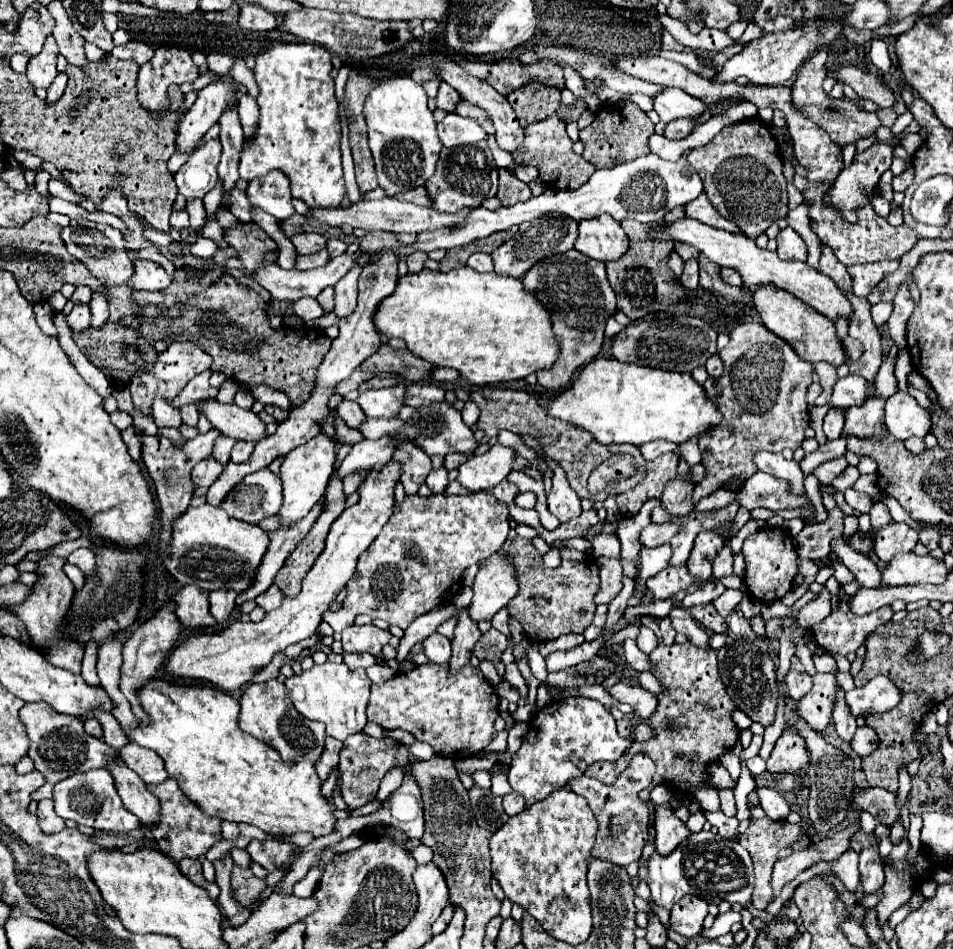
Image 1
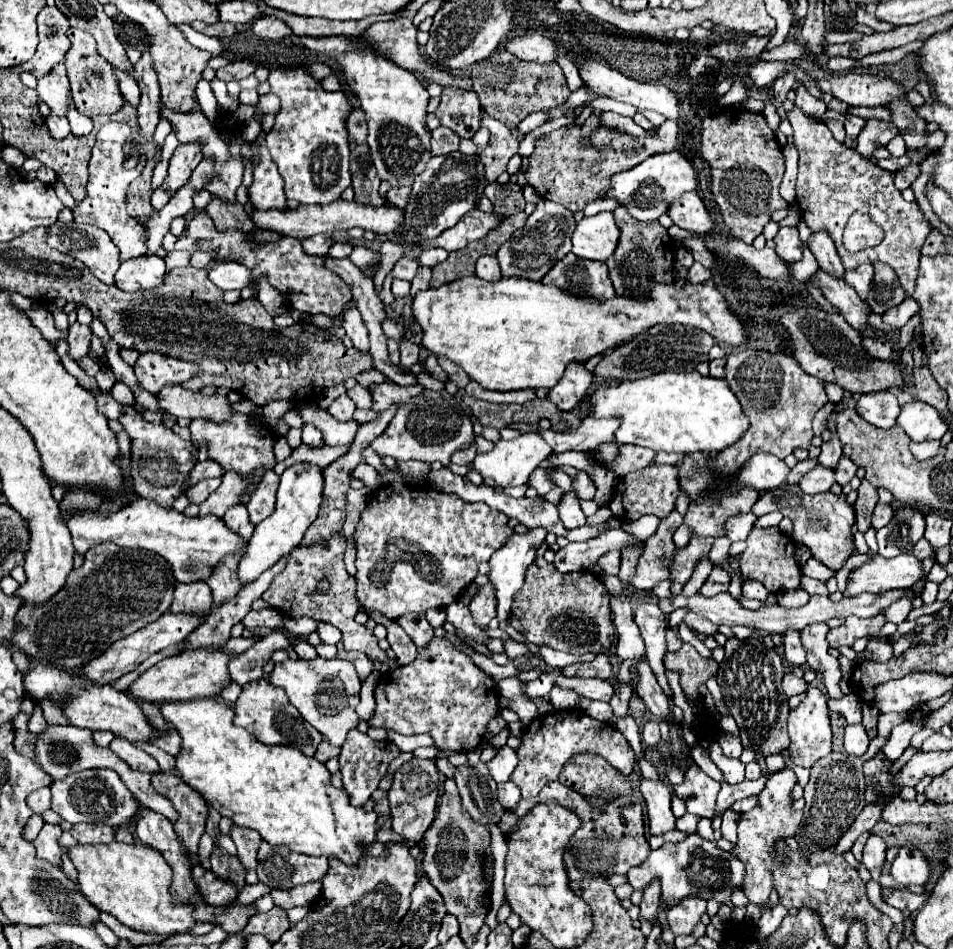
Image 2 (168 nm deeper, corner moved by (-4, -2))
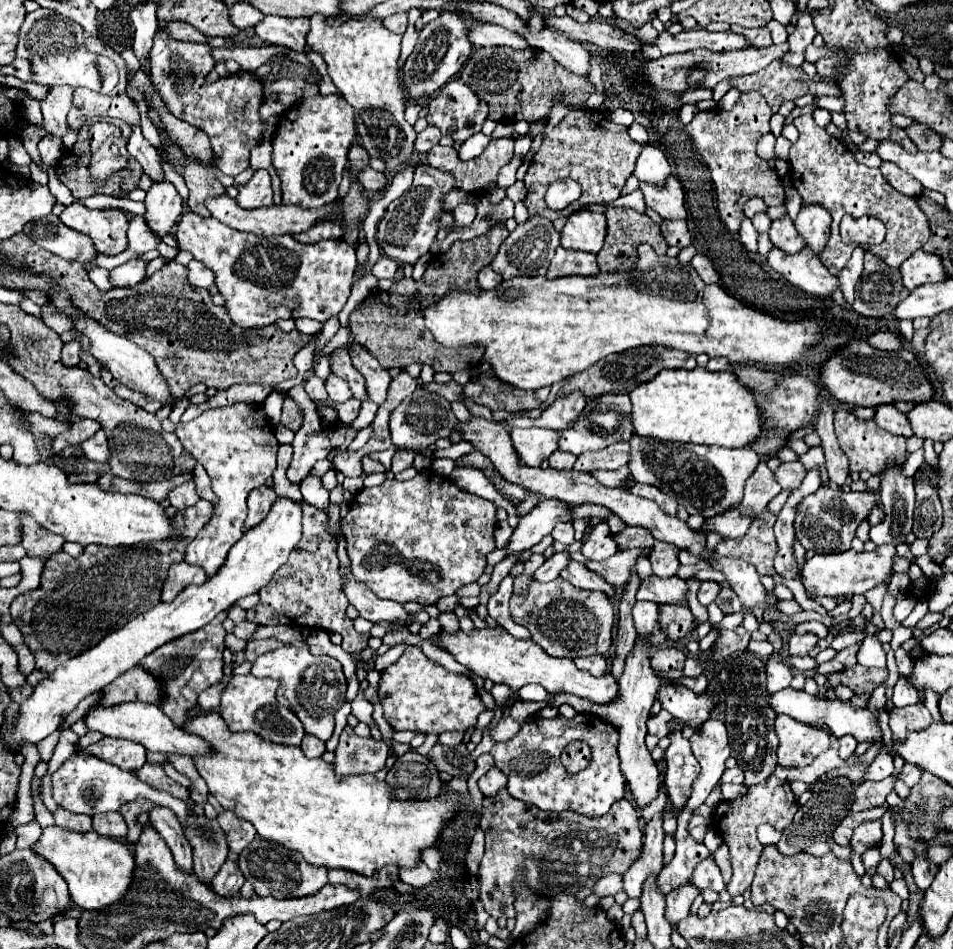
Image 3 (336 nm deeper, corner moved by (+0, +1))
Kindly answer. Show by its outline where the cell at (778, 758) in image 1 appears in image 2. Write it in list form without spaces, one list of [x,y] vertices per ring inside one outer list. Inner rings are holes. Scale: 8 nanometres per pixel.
[[[781,770],[773,776],[769,776],[763,792],[759,794],[759,802],[753,810],[743,812],[739,816],[739,826],[737,826],[737,834],[739,834],[739,842],[735,844],[735,848],[731,850],[731,856],[735,856],[739,862],[743,862],[745,866],[745,878],[743,878],[743,894],[753,902],[753,904],[765,904],[769,902],[769,894],[773,892],[771,886],[771,856],[769,856],[769,848],[785,836],[793,836],[795,830],[801,824],[803,812],[801,810],[793,810],[793,798],[791,798],[791,790],[795,786],[797,778],[793,770]]]

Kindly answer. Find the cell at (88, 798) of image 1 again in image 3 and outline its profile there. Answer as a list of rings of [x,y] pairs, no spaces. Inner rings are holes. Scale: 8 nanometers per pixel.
[[[71,755],[53,775],[51,775],[51,793],[55,803],[61,809],[67,809],[71,813],[85,813],[85,815],[97,815],[97,813],[111,813],[111,811],[119,811],[121,805],[135,801],[135,799],[151,799],[159,805],[165,805],[169,809],[175,811],[175,815],[179,817],[181,823],[185,823],[187,813],[187,805],[175,797],[171,797],[169,793],[157,791],[153,787],[149,787],[147,783],[139,781],[131,771],[123,771],[103,759],[97,759],[93,755]]]

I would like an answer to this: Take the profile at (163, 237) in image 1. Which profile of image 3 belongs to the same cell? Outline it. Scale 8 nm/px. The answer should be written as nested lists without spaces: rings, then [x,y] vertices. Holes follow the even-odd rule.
[[[191,211],[181,215],[175,239],[179,249],[189,251],[209,269],[215,269],[217,287],[221,295],[227,299],[225,307],[233,323],[239,327],[263,327],[275,323],[277,319],[297,319],[297,317],[327,321],[331,315],[337,315],[343,309],[343,305],[351,295],[351,279],[357,267],[357,257],[355,257],[355,247],[343,239],[321,241],[319,245],[297,243],[291,235],[269,239],[245,231],[235,231],[219,223],[215,217],[201,217]]]

